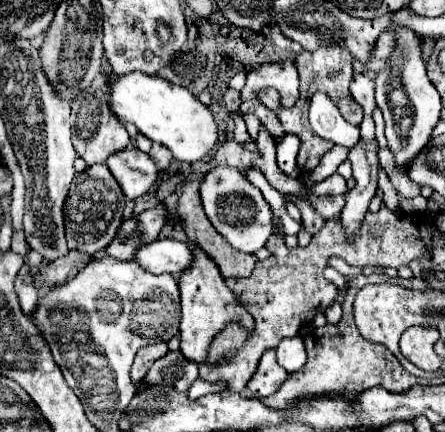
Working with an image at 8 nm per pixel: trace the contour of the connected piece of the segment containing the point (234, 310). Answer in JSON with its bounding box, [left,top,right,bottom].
[178,242,252,364]

